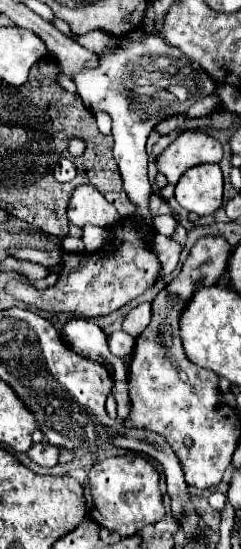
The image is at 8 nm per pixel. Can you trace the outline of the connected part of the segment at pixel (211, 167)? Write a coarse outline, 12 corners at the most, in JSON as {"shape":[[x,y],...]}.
{"shape":[[219,164],[187,170],[175,200],[187,212],[213,214],[223,204]]}

